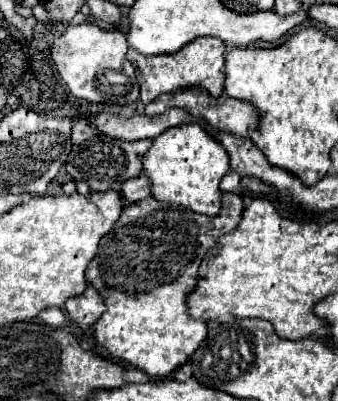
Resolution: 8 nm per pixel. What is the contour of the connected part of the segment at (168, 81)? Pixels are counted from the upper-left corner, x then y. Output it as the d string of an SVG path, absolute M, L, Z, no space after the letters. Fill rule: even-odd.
M200 37L190 41L184 49L172 55L154 55L144 57L142 53L136 53L134 49L127 52L127 59L136 65L138 83L140 83L140 99L142 103L150 103L162 93L172 93L182 87L200 85L204 87L212 97L220 97L224 89L224 43L216 37Z

